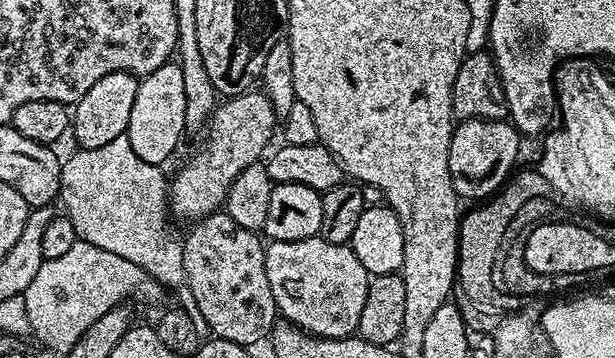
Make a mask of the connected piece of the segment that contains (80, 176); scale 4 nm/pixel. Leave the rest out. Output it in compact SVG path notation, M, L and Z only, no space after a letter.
M123 135L112 139L112 143L104 143L104 147L96 147L95 149L78 149L70 158L65 158L62 161L62 192L60 194L60 205L63 205L65 216L70 218L72 227L76 227L76 235L79 241L87 241L92 243L92 247L101 247L104 251L112 251L112 255L120 255L124 259L128 259L128 263L136 263L136 267L140 267L149 277L155 279L163 285L163 287L170 287L170 285L185 286L186 276L184 275L184 255L182 254L182 241L176 239L173 241L170 238L170 233L166 230L166 217L168 218L168 177L167 174L162 174L163 170L159 166L152 163L146 163L132 151L132 146L129 143L127 136Z

